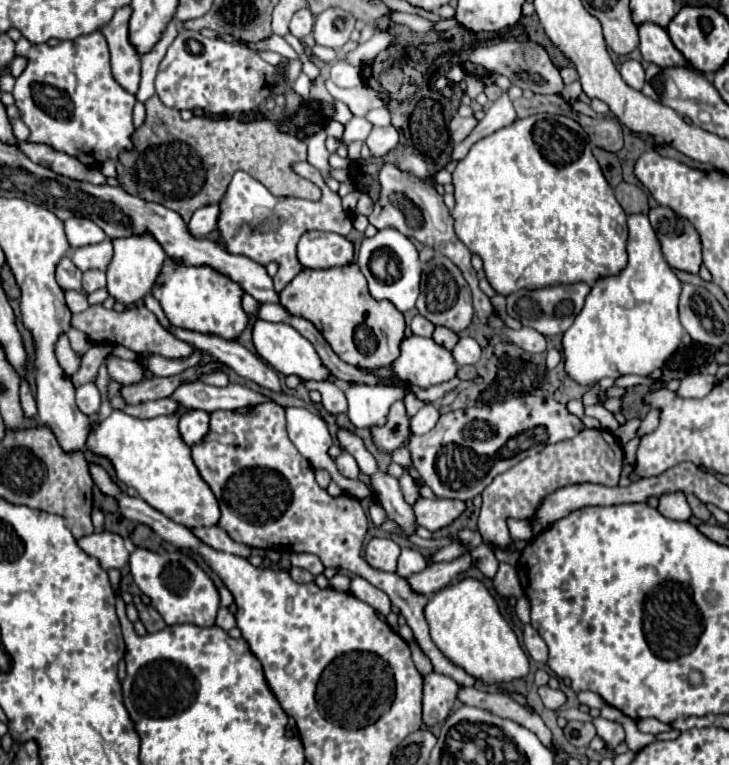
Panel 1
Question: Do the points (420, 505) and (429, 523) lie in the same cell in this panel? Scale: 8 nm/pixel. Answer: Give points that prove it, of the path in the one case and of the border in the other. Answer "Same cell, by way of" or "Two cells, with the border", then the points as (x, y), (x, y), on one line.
Same cell, by way of (431, 520)

